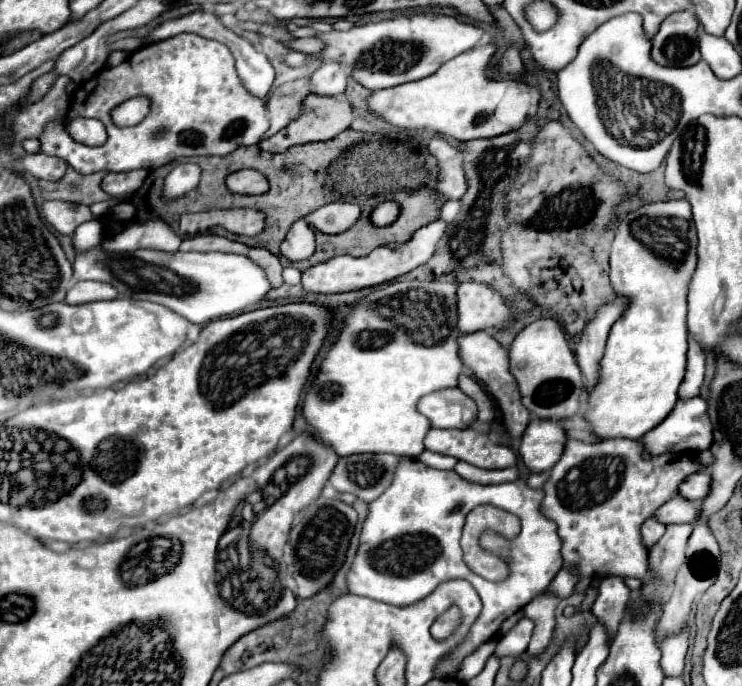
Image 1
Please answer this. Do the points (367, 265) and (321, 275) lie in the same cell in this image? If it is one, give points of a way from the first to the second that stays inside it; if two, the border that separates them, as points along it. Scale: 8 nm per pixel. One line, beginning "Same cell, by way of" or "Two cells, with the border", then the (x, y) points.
Same cell, by way of (344, 273)

